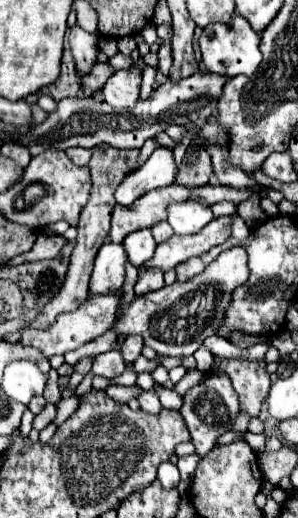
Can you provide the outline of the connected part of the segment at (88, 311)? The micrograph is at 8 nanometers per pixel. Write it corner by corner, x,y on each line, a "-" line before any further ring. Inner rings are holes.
91,295
79,309
69,311
69,313
61,313
49,329
27,327
21,333
19,343
25,347
39,349
47,359
51,359
53,355
65,355
67,351
79,349
81,345
85,345
85,343
93,341
95,337
103,335
105,331
109,331
113,325
115,313
117,313
117,299
113,299
113,295

